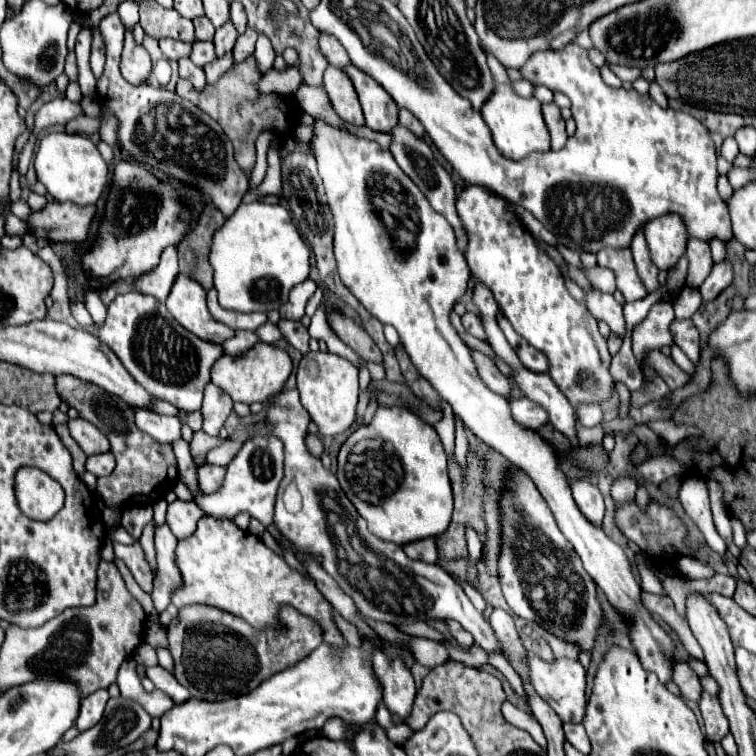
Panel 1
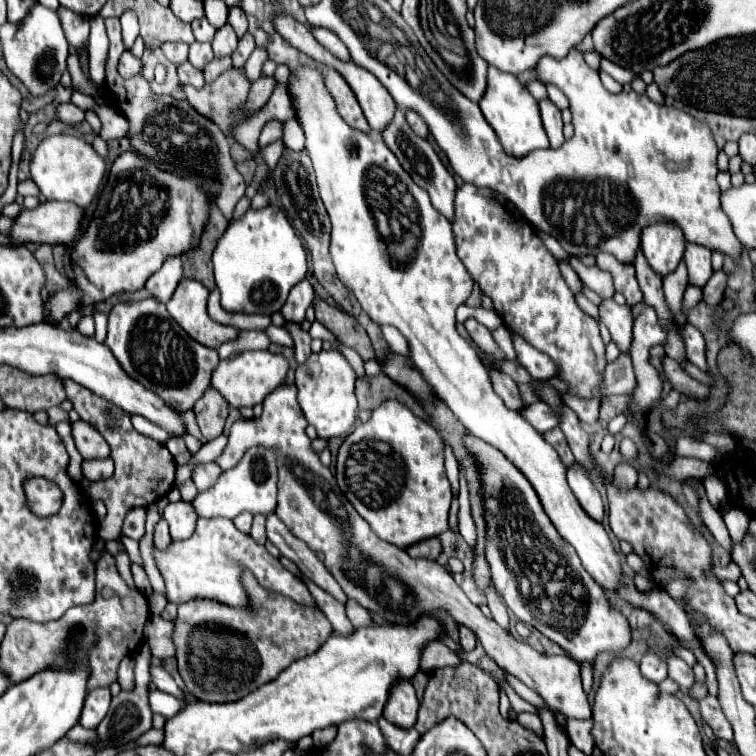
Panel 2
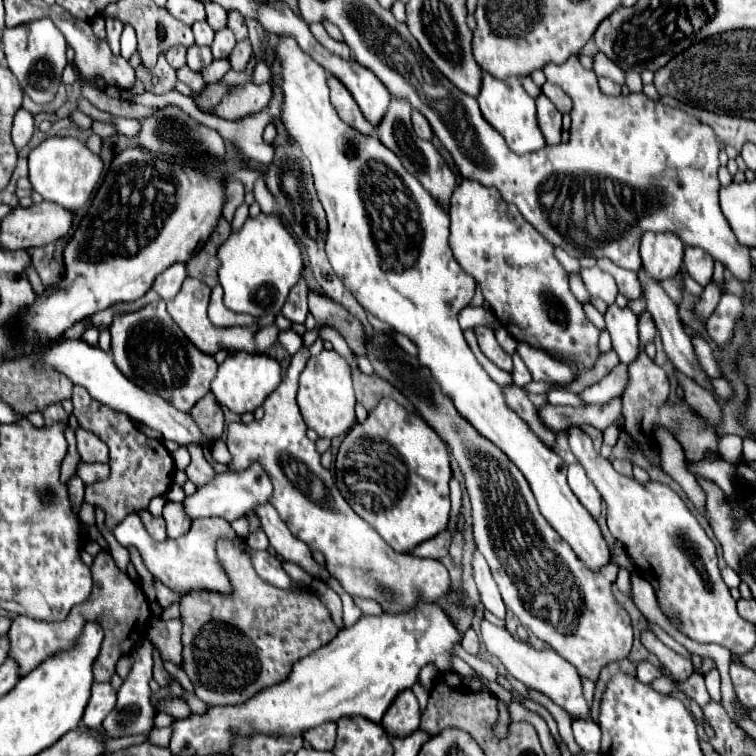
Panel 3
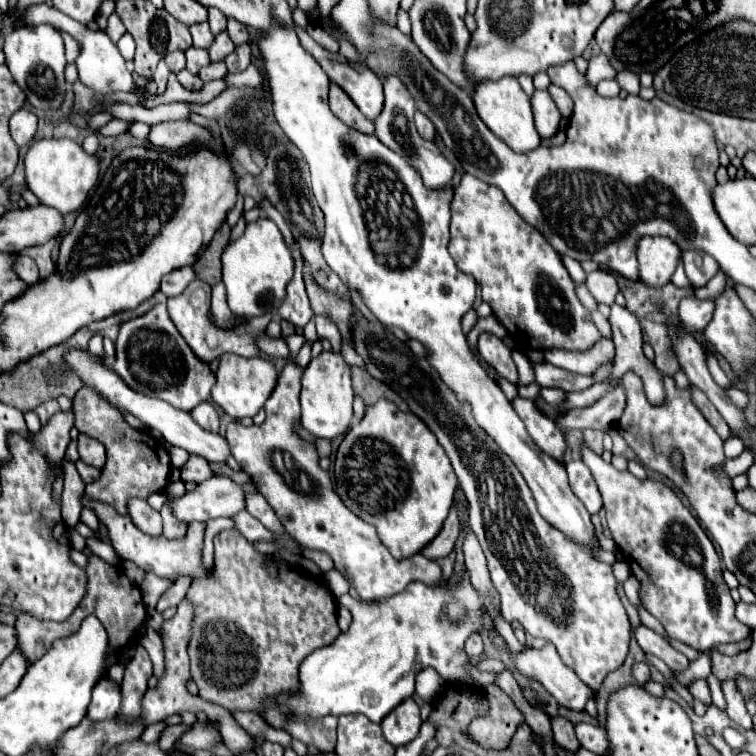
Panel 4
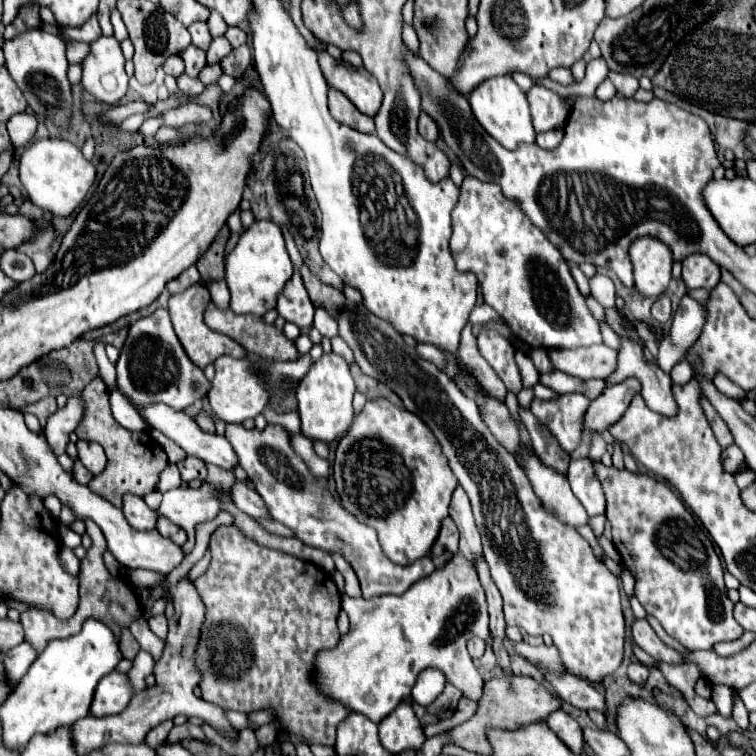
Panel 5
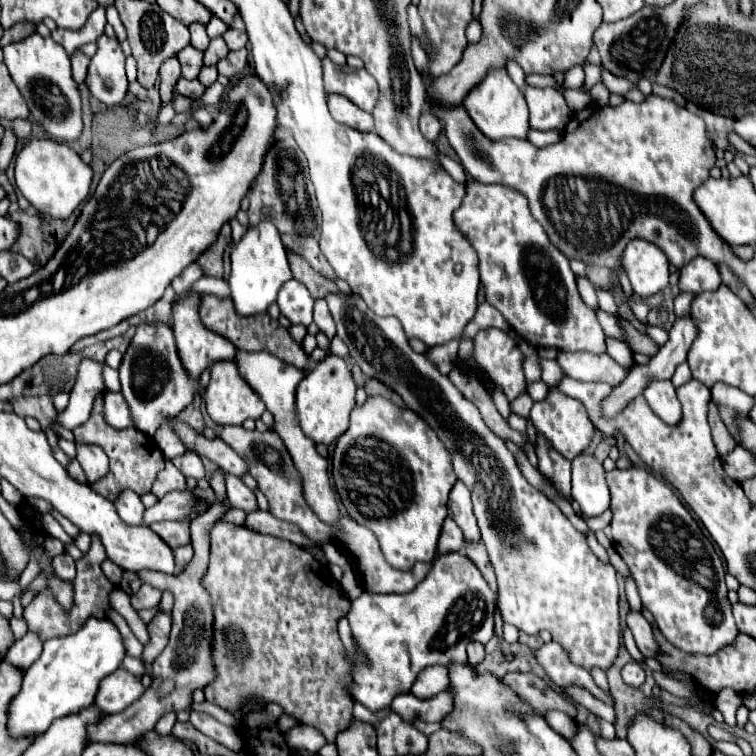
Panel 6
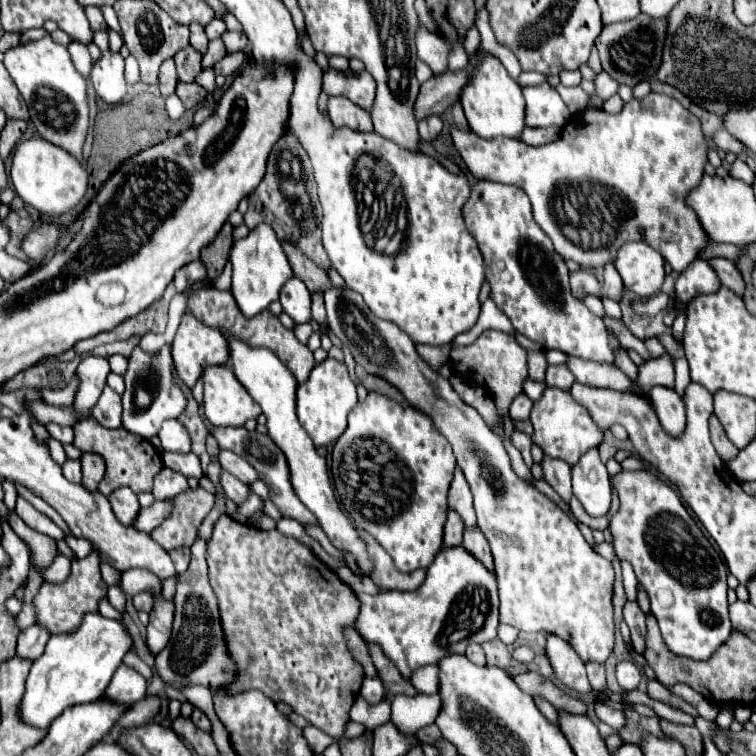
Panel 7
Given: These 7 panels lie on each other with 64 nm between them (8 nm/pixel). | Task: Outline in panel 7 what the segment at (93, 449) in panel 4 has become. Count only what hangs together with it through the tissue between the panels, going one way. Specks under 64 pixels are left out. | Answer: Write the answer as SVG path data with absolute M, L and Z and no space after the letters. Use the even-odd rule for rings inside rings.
M84 452L80 462L82 462L82 486L86 486L88 490L94 492L98 482L106 474L104 458L100 454L94 454L94 452Z

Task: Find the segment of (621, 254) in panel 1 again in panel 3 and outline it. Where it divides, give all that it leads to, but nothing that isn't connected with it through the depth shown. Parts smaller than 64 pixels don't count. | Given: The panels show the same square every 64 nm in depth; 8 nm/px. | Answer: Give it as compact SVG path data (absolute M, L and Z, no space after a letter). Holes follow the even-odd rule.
M600 258L598 268L612 274L612 278L618 284L618 292L624 294L628 300L638 300L640 298L640 282L636 278L636 272L624 270L618 264L612 264L612 260L608 260L608 258Z

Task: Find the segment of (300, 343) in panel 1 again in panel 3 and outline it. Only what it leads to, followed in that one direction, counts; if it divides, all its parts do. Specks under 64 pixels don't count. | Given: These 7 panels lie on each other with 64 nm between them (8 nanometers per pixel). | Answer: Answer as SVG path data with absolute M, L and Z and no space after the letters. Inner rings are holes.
M302 346L294 356L288 366L288 372L280 386L264 400L264 418L262 420L252 420L250 424L244 422L232 422L228 426L228 436L226 444L232 454L232 462L228 464L230 470L234 468L246 468L252 460L258 460L266 472L272 478L274 484L274 496L272 496L272 506L280 514L280 518L288 524L288 530L300 538L302 542L308 544L308 548L318 550L324 554L326 568L328 572L340 582L340 586L350 594L358 598L372 598L376 600L384 612L410 612L412 608L418 606L418 602L424 604L436 604L438 596L448 596L450 594L450 576L444 564L432 558L416 558L410 554L400 554L392 552L388 544L378 536L378 532L366 524L366 520L360 520L356 512L346 504L346 500L340 496L340 490L334 484L334 478L330 470L326 470L320 464L320 454L314 448L314 442L306 438L306 424L302 420L302 412L296 404L296 390L298 390L298 376L306 366L306 360L310 358L310 350ZM480 620L480 634L482 634L482 642L484 642L486 650L500 660L500 664L508 670L508 674L518 678L528 688L534 688L534 690L542 692L544 696L548 696L554 704L562 706L568 714L578 716L578 718L588 716L590 708L582 696L580 674L576 672L576 668L572 668L572 664L568 664L568 660L564 660L554 650L536 650L528 642L520 640L518 636L512 636L506 628L494 626L488 620Z

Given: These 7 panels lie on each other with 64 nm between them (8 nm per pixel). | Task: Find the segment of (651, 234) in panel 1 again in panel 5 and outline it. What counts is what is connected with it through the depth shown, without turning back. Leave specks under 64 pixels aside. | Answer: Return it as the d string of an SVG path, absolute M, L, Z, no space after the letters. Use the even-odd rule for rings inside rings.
M652 236L638 238L630 246L634 264L634 286L644 296L660 296L672 278L672 250Z

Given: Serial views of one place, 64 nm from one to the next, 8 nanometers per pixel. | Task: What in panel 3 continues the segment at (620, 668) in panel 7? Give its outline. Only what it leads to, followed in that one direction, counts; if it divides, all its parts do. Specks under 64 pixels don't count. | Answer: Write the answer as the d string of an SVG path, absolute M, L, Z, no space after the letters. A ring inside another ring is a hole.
M640 662L636 668L636 676L638 680L642 680L644 684L650 684L652 680L664 676L664 670L660 666L654 666L652 662Z

